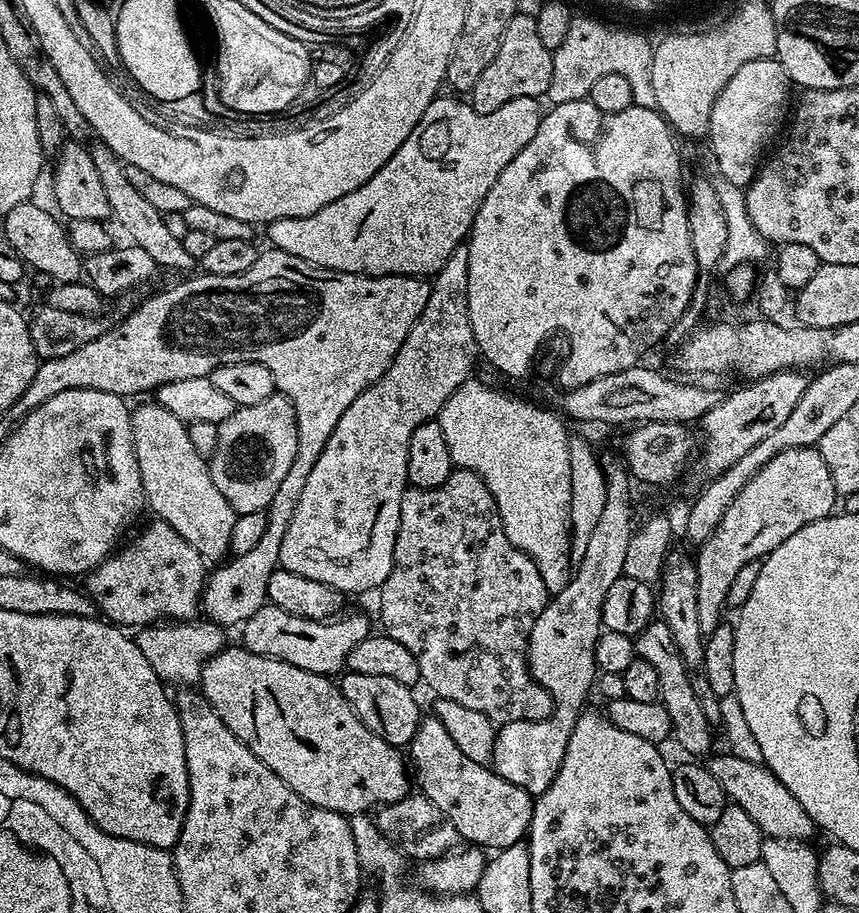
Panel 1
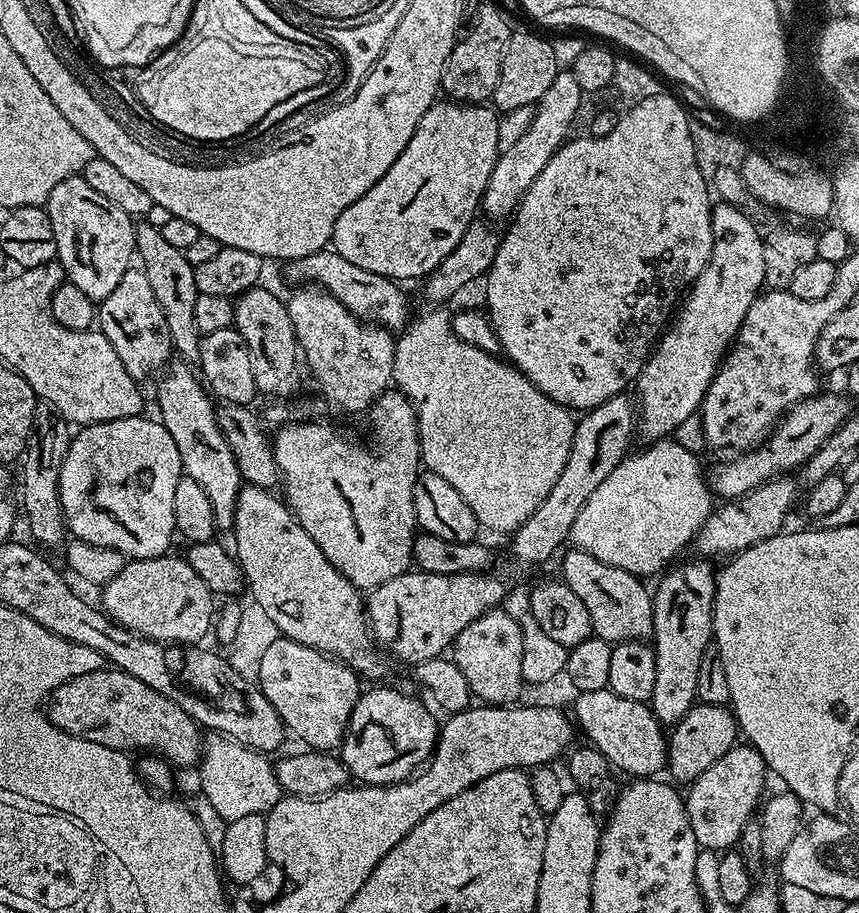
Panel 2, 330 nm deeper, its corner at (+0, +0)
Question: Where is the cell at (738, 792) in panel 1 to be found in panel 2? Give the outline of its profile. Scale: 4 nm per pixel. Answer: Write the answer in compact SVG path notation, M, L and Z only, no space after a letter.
M607 688L579 693L575 698L574 720L579 731L581 728L588 735L587 743L596 748L613 769L621 768L632 778L652 778L665 771L668 763L666 732L645 701L622 698Z

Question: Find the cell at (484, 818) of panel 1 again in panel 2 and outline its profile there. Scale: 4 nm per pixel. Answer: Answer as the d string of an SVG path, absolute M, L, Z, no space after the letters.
M372 688L369 692L368 689L361 691L360 700L354 708L354 714L344 735L344 743L338 749L338 756L347 768L349 777L356 779L357 776L360 779L357 781L364 786L401 784L428 763L432 751L436 748L438 720L428 713L429 705L421 700L415 700L396 688Z

